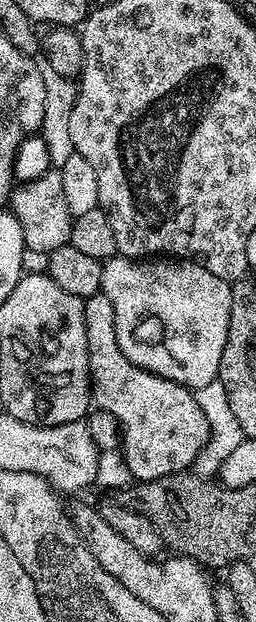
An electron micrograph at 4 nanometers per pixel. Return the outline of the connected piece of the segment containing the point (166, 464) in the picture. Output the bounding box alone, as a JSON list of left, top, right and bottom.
[84,292,210,482]

